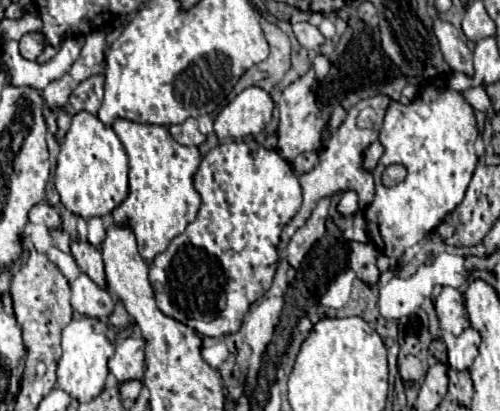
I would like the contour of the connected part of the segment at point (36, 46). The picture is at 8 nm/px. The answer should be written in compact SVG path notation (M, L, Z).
M30 32L30 34L24 34L20 40L20 54L26 58L26 60L36 60L36 56L44 50L44 38L40 32Z

